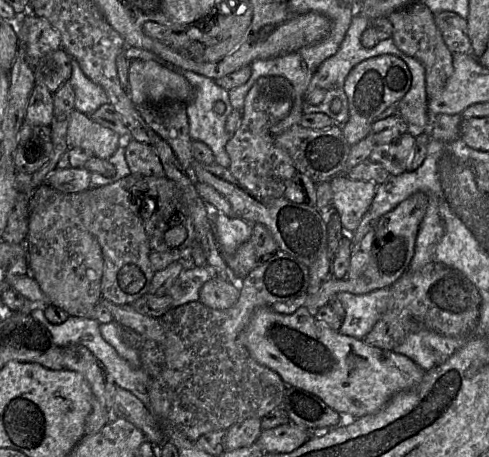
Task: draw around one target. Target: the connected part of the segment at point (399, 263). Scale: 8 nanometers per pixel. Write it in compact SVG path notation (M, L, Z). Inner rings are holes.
M416 192L377 220L370 260L359 277L355 279L329 277L316 293L305 292L294 299L273 303L271 308L280 314L290 314L304 306L312 315L315 315L317 309L328 304L329 298L338 292L345 291L360 295L390 287L408 269L413 258L418 230L426 213L428 202L428 196L425 193Z

